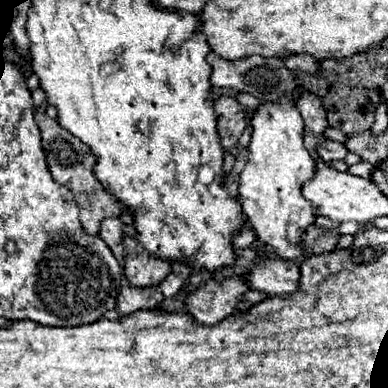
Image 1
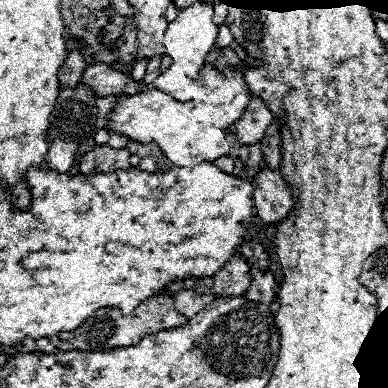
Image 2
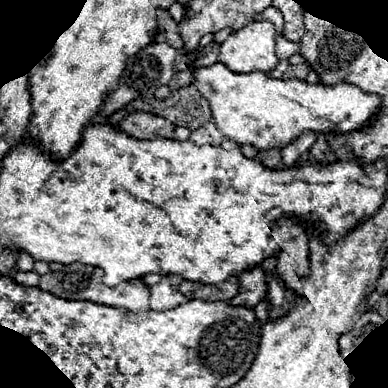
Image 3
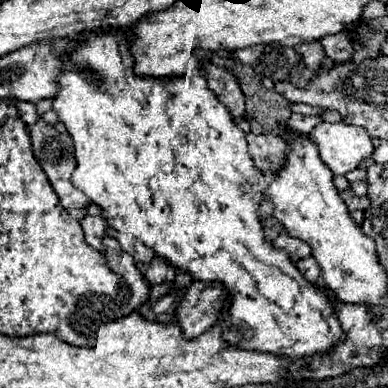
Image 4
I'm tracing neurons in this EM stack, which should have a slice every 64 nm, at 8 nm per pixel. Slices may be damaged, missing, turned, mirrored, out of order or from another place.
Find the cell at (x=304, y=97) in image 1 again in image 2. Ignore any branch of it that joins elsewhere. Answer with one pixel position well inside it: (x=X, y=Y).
(x=106, y=79)

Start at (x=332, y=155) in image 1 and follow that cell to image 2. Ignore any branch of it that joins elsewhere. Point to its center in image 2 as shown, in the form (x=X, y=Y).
(x=153, y=70)

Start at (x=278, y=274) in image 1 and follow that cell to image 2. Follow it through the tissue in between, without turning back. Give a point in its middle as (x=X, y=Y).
(x=250, y=128)

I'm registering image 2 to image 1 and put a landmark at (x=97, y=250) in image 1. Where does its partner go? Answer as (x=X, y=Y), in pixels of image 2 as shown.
(x=206, y=316)

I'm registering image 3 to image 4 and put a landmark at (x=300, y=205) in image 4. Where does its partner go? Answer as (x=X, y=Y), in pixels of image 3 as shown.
(x=268, y=115)

